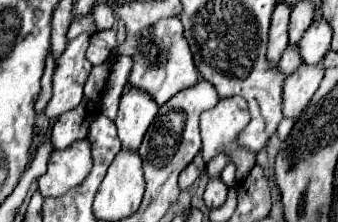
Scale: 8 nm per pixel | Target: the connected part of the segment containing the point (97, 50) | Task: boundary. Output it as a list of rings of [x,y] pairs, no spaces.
[[[106,29],[106,31],[98,31],[92,35],[90,39],[90,47],[86,51],[86,57],[92,65],[102,65],[108,55],[116,49],[116,31],[114,29]]]

